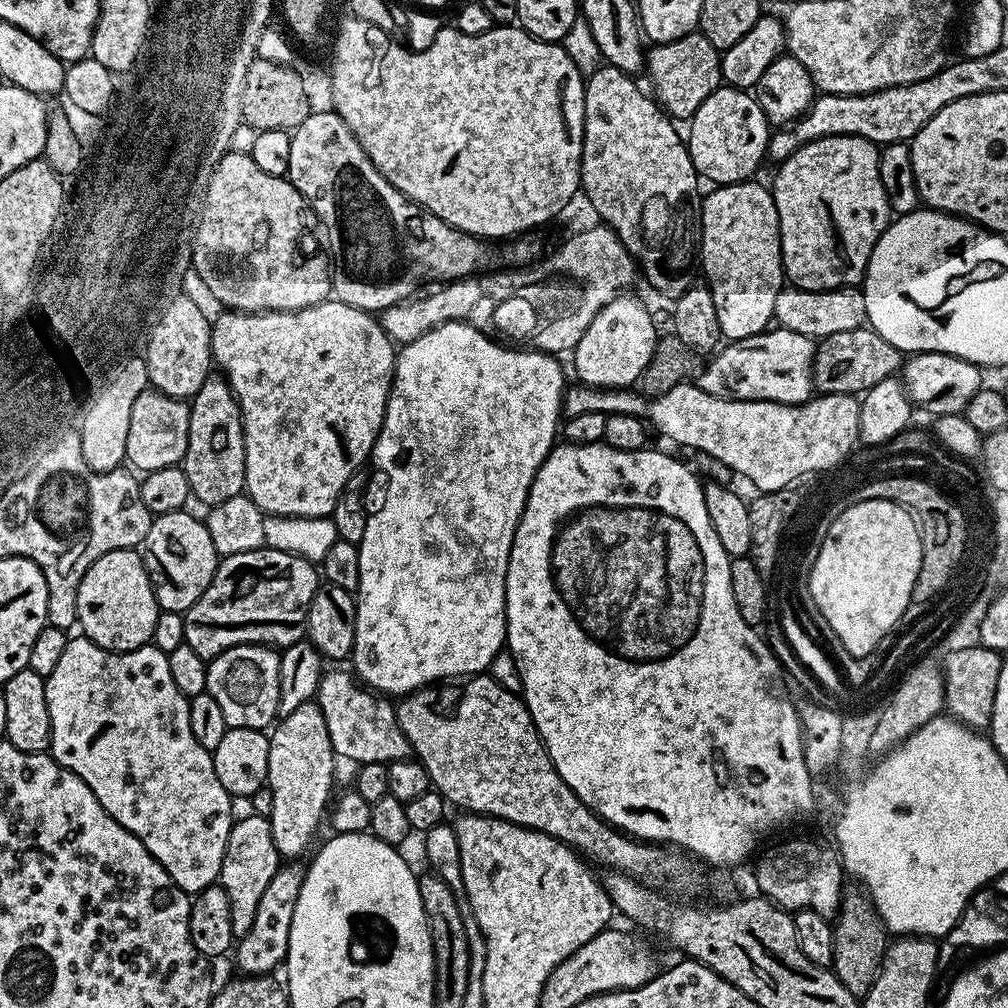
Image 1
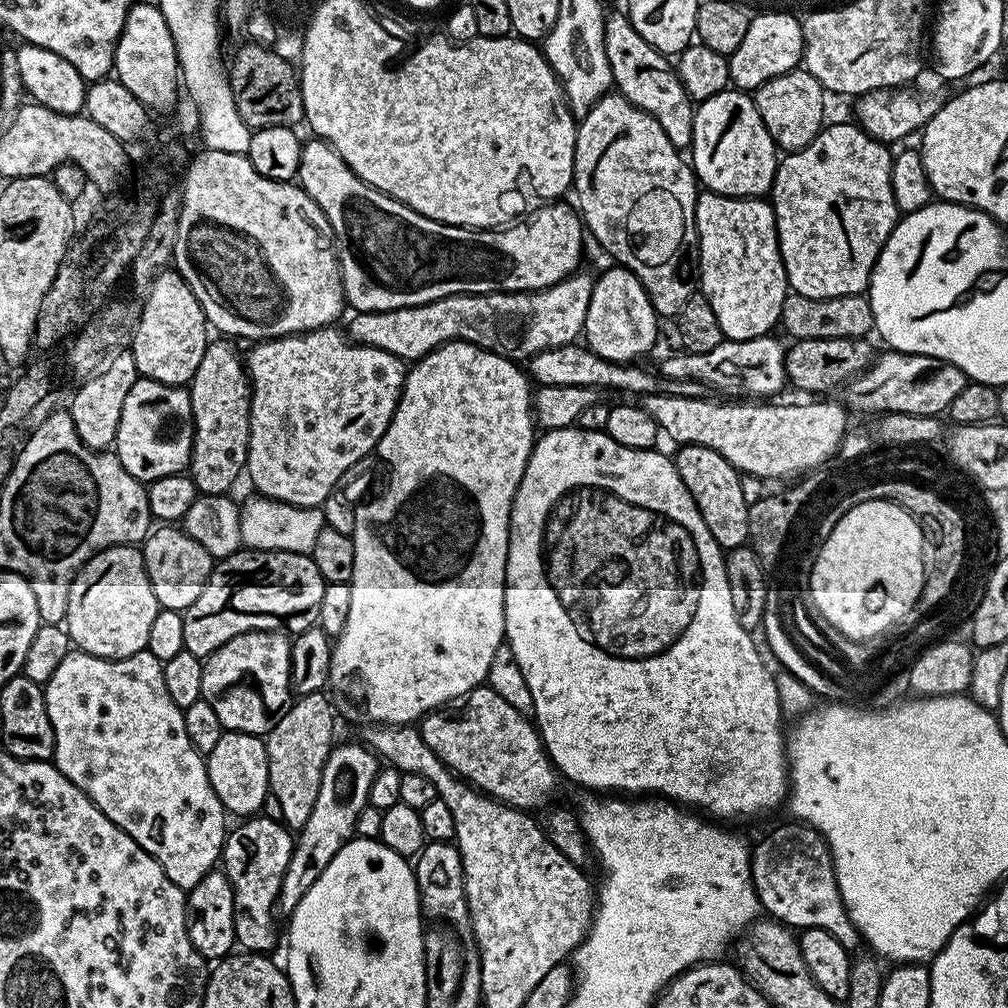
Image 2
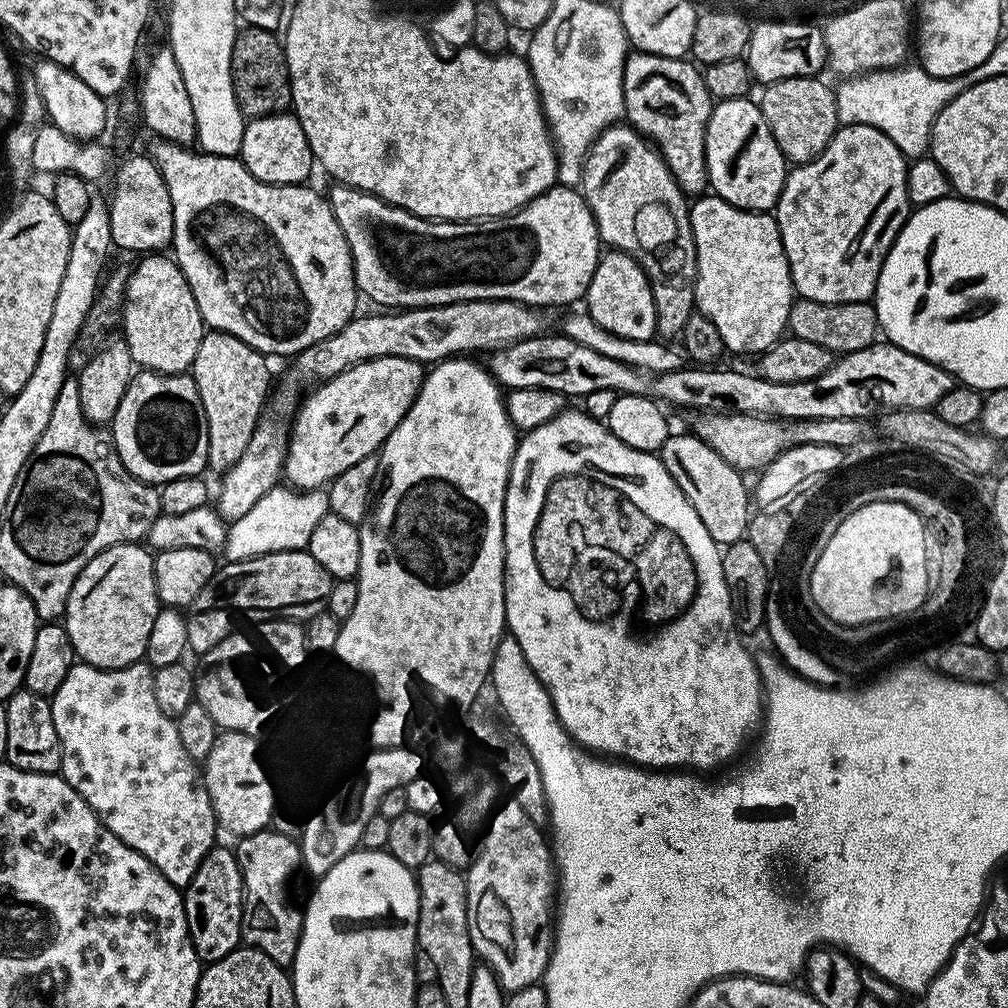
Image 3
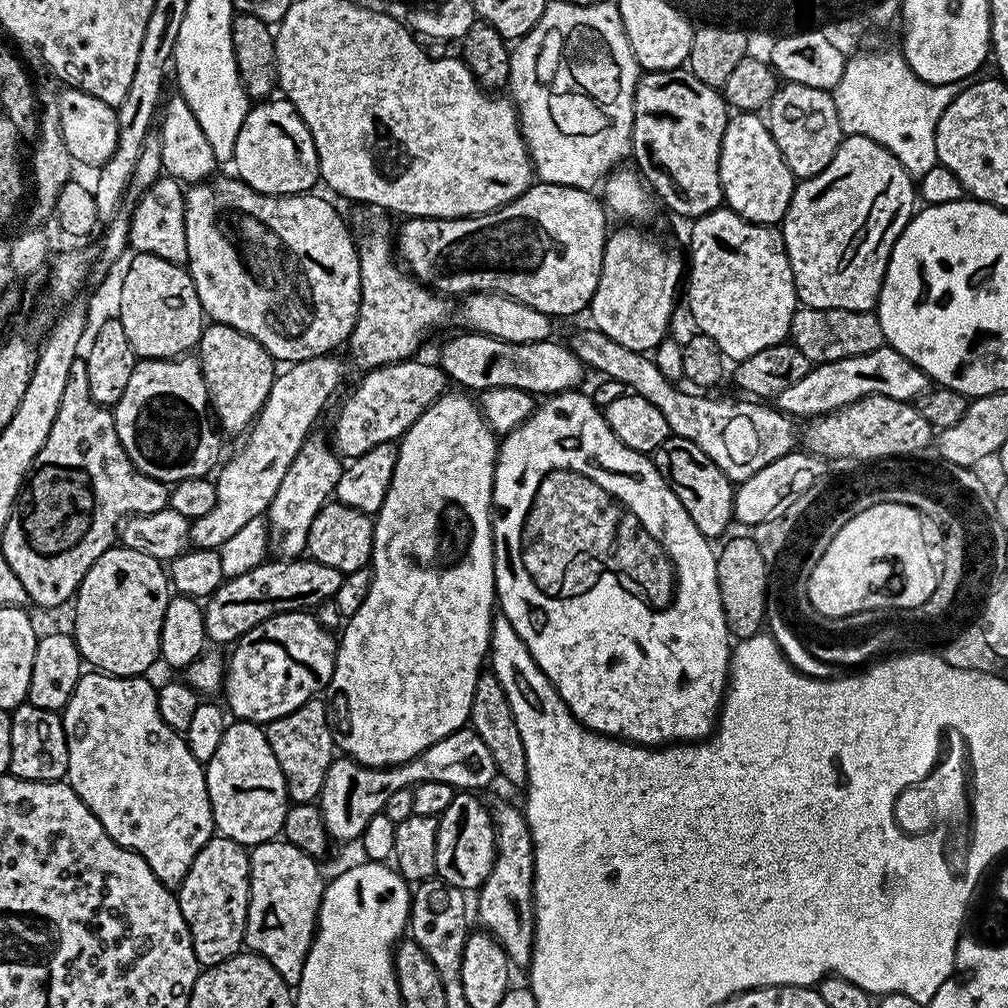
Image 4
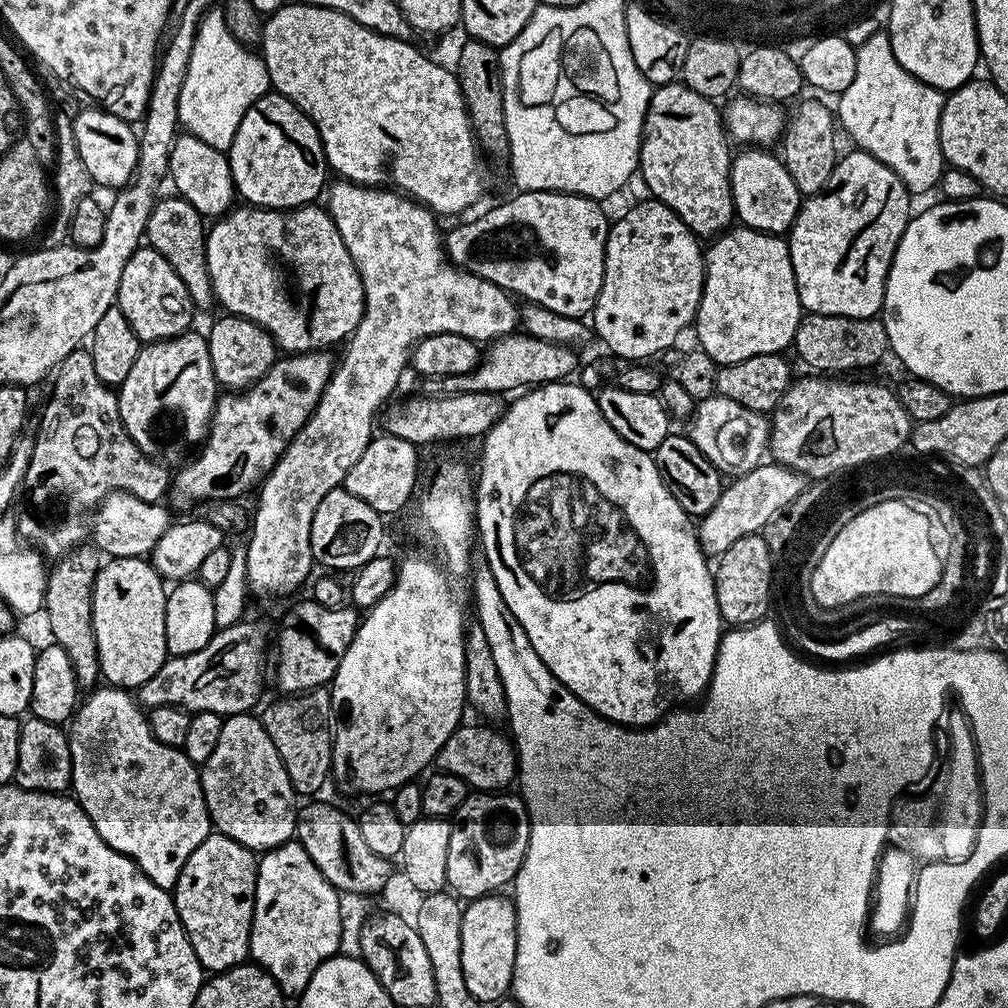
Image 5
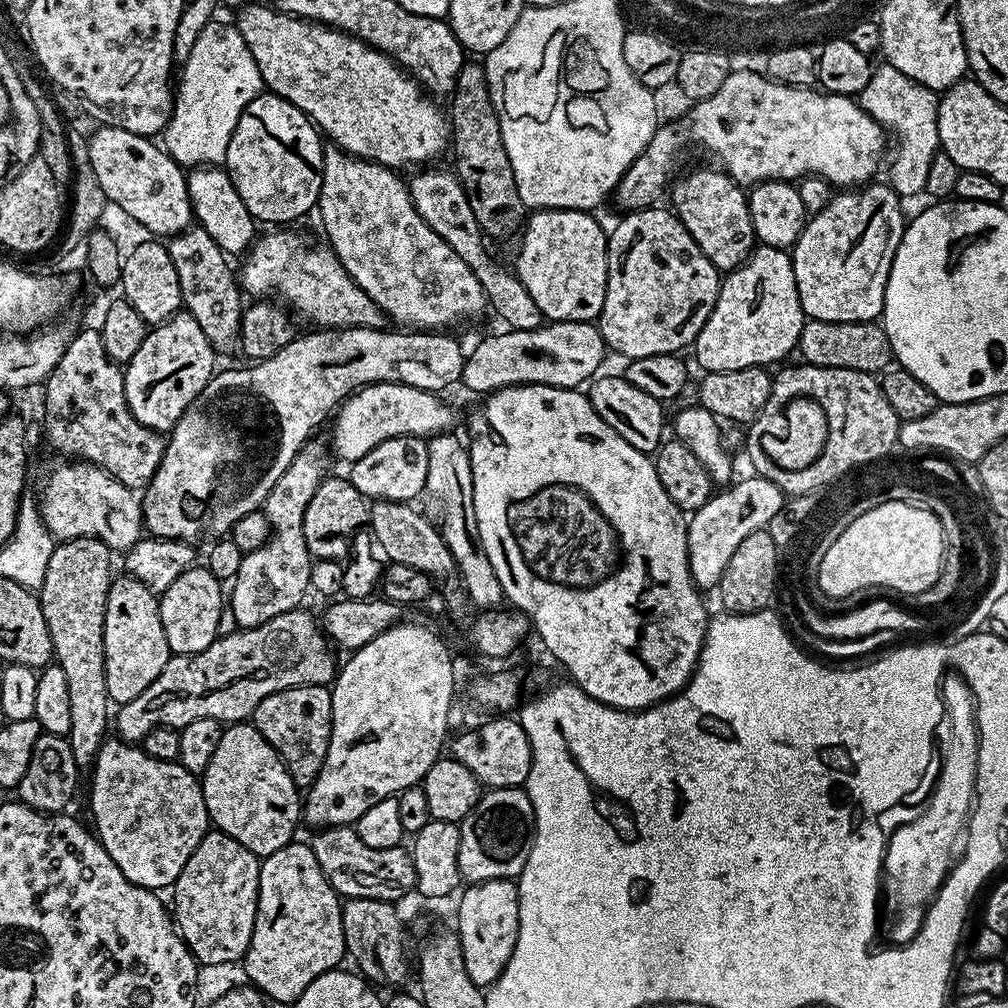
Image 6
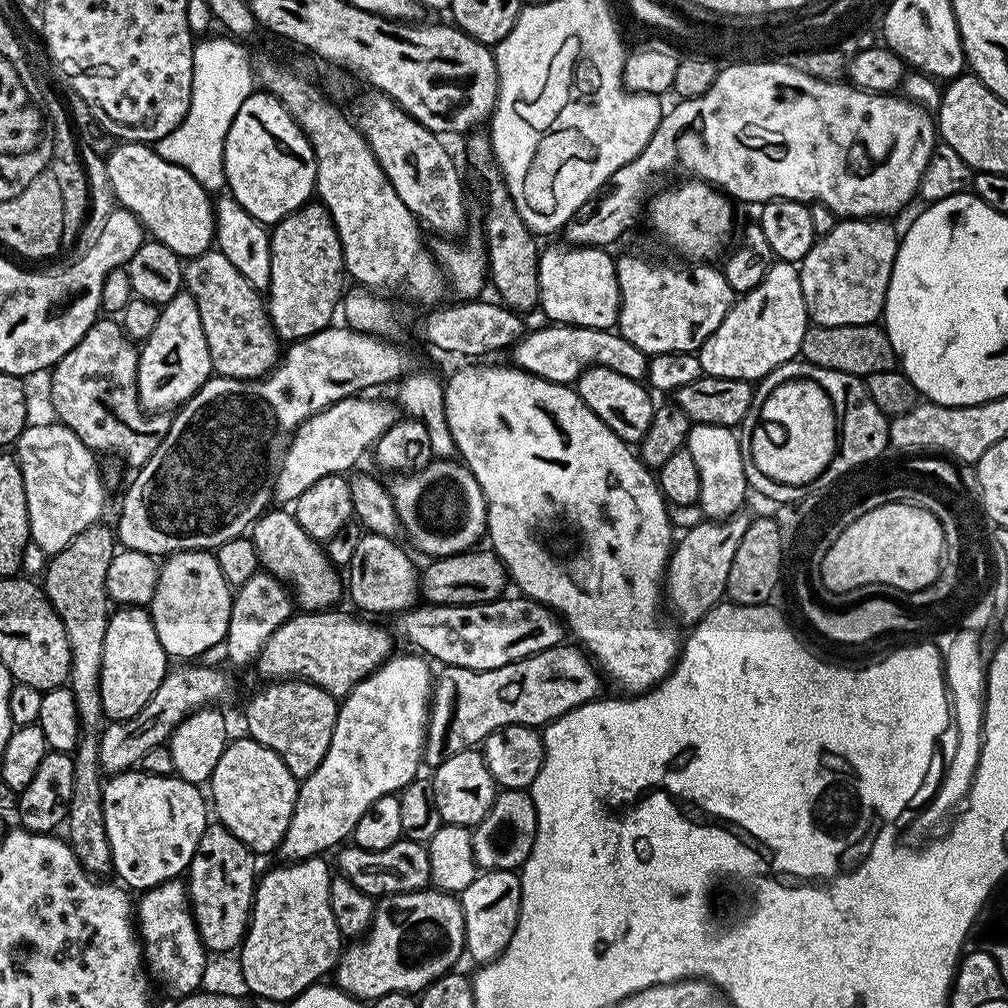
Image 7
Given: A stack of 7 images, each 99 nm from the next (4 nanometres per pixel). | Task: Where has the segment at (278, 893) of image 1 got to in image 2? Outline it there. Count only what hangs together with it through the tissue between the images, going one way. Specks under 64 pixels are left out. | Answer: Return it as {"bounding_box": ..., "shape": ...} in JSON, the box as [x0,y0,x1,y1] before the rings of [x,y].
{"bounding_box":[275,743,381,917],"shape":[[[337,743],[333,747],[322,770],[322,786],[318,786],[318,799],[314,801],[314,810],[310,810],[306,826],[298,829],[292,857],[282,878],[275,907],[281,917],[291,917],[298,902],[302,902],[306,890],[310,890],[310,886],[318,882],[318,874],[322,874],[322,870],[330,866],[330,858],[334,858],[334,854],[338,854],[338,850],[342,850],[342,846],[353,839],[356,819],[363,808],[369,807],[370,786],[374,786],[374,778],[379,774],[381,767],[380,757],[363,743]]]}

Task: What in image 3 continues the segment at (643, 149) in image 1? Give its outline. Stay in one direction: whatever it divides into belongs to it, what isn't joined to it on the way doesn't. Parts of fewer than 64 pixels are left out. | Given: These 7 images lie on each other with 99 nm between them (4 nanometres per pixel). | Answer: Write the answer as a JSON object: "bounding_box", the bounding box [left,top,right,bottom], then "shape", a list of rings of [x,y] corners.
{"bounding_box":[579,122,696,342],"shape":[[[617,122],[603,132],[591,146],[584,158],[584,172],[580,175],[579,187],[596,219],[601,241],[609,249],[624,252],[640,263],[640,269],[650,282],[656,311],[656,336],[672,342],[683,333],[686,322],[696,308],[696,247],[690,226],[688,209],[690,200],[670,174],[659,152],[635,128]]]}

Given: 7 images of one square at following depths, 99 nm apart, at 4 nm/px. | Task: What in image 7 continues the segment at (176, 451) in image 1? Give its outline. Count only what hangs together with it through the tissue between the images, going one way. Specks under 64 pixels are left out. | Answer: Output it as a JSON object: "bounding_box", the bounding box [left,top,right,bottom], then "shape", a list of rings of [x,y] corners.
{"bounding_box":[136,290,213,414],"shape":[[[186,290],[180,291],[170,302],[160,308],[158,326],[142,341],[136,361],[136,396],[145,412],[168,414],[185,404],[213,375],[210,350],[206,346],[206,334],[202,330],[202,318],[198,318],[198,302]]]}

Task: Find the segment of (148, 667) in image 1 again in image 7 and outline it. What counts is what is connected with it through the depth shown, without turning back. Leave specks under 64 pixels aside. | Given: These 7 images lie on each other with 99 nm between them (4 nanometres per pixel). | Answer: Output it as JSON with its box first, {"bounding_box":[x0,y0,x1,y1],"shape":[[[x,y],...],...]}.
{"bounding_box":[102,770,210,890],"shape":[[[129,770],[107,777],[102,798],[106,838],[110,838],[115,875],[120,875],[129,889],[147,890],[187,873],[188,863],[210,823],[210,808],[205,793],[203,796],[200,792],[197,785],[175,774],[156,776],[153,772]]]}

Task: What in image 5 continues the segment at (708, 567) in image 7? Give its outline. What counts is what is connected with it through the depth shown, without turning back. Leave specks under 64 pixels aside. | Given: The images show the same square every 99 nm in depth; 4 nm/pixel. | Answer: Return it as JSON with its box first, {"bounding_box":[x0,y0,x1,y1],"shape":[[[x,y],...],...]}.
{"bounding_box":[698,462,806,558],"shape":[[[762,462],[745,476],[735,477],[732,484],[721,491],[714,510],[710,510],[702,517],[698,524],[701,550],[712,558],[719,558],[723,552],[730,550],[738,538],[755,536],[774,518],[774,514],[781,512],[787,504],[794,502],[798,494],[802,494],[806,487],[805,477],[793,470],[784,468],[775,462]]]}

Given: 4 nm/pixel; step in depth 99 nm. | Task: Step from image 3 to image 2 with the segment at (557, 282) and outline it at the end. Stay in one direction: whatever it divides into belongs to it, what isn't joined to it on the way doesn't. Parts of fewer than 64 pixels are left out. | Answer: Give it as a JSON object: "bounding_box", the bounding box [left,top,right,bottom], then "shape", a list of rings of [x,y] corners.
{"bounding_box":[298,138,586,312],"shape":[[[312,138],[303,145],[301,150],[301,160],[300,160],[300,168],[298,173],[298,184],[299,187],[304,189],[304,192],[309,196],[311,200],[314,201],[315,204],[320,207],[322,210],[322,214],[326,214],[326,218],[328,219],[329,229],[334,237],[334,247],[336,249],[336,259],[340,262],[340,281],[342,282],[342,286],[344,287],[344,299],[346,301],[347,307],[349,309],[355,310],[356,312],[385,312],[386,310],[398,310],[399,308],[409,308],[410,306],[418,306],[419,304],[429,304],[430,302],[434,302],[435,300],[441,300],[442,298],[446,298],[447,296],[485,296],[486,294],[490,294],[491,292],[535,292],[539,294],[543,288],[549,288],[550,286],[554,286],[558,282],[562,282],[566,279],[567,276],[571,276],[573,272],[577,271],[581,267],[580,264],[580,255],[584,252],[584,240],[586,241],[586,229],[580,219],[579,211],[571,203],[564,204],[565,202],[548,202],[543,206],[537,206],[532,209],[531,212],[527,213],[526,218],[517,219],[515,222],[507,225],[501,226],[499,228],[494,228],[491,230],[477,230],[474,228],[459,228],[458,226],[454,226],[453,224],[443,224],[442,222],[438,222],[434,218],[426,218],[422,214],[418,214],[415,212],[410,206],[406,206],[402,202],[398,202],[394,198],[390,198],[386,194],[382,194],[376,188],[370,187],[366,182],[362,182],[362,178],[358,178],[354,174],[354,170],[350,170],[350,166],[346,166],[346,162],[342,162],[342,158],[340,155],[332,149],[331,146],[328,145],[322,139]]]}

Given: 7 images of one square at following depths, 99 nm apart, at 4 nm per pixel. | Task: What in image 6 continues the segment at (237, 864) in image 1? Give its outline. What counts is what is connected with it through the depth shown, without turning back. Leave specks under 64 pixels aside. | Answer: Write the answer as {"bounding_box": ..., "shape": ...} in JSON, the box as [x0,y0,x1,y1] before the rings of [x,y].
{"bounding_box":[243,842,345,1005],"shape":[[[293,842],[274,850],[274,854],[263,857],[260,862],[260,893],[256,907],[254,934],[250,938],[248,952],[243,958],[247,983],[256,988],[269,1001],[292,1005],[299,996],[322,974],[333,971],[340,959],[345,959],[342,914],[342,900],[332,889],[318,858],[314,858],[311,843]]]}

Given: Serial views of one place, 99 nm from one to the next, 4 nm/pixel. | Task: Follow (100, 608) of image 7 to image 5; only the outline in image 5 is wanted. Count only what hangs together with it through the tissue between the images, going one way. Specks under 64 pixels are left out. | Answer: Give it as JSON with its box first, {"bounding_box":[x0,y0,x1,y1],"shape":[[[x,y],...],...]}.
{"bounding_box":[43,546,102,690],"shape":[[[81,546],[59,557],[53,564],[56,565],[53,568],[51,565],[48,572],[43,615],[48,616],[48,628],[52,631],[51,639],[58,646],[62,646],[62,650],[66,650],[66,655],[70,657],[77,689],[92,690],[101,679],[98,646],[92,629],[92,591],[96,575],[102,567],[102,560],[95,547]]]}

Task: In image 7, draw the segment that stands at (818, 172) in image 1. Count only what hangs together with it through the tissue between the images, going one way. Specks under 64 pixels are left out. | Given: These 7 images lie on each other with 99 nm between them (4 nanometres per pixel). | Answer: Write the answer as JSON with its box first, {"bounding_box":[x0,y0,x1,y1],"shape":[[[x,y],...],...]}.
{"bounding_box":[798,218,900,326],"shape":[[[851,218],[837,219],[836,225],[825,236],[817,239],[816,245],[810,250],[810,254],[806,254],[806,258],[801,260],[798,267],[800,269],[800,281],[802,282],[802,298],[806,302],[806,310],[808,311],[812,324],[825,324],[826,326],[850,326],[851,324],[875,324],[881,319],[884,311],[884,303],[886,302],[886,294],[892,286],[892,271],[894,270],[894,262],[896,261],[896,252],[900,249],[900,241],[898,239],[898,228],[892,225],[884,218],[865,218],[863,220],[853,220]]]}

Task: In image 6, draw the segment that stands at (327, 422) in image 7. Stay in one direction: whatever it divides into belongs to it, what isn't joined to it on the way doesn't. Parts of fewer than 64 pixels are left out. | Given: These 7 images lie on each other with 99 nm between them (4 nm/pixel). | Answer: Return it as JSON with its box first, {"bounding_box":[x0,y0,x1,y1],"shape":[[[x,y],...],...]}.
{"bounding_box":[332,384,456,462],"shape":[[[365,384],[352,393],[335,413],[336,425],[332,428],[332,448],[336,456],[345,462],[370,454],[378,442],[386,442],[399,436],[423,436],[425,438],[449,431],[456,416],[443,395],[418,390],[405,384]]]}

